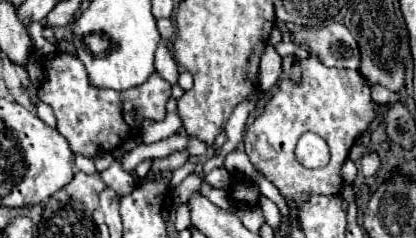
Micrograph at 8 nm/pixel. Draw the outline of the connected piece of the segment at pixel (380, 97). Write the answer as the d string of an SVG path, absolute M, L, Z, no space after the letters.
M379 84L371 86L371 96L373 96L375 104L385 104L385 102L397 102L399 100L399 94L395 94L387 88L381 88Z

